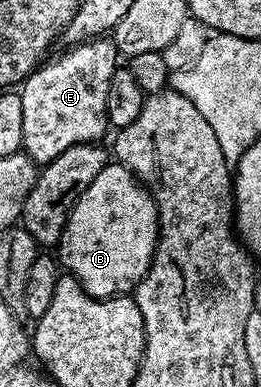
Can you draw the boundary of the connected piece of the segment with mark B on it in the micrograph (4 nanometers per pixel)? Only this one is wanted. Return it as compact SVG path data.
M106 163L99 175L95 175L87 191L83 191L83 195L73 205L61 232L61 240L55 246L55 256L60 268L77 278L91 296L125 295L143 280L149 270L158 232L157 205L153 202L152 193L133 176L126 165Z

